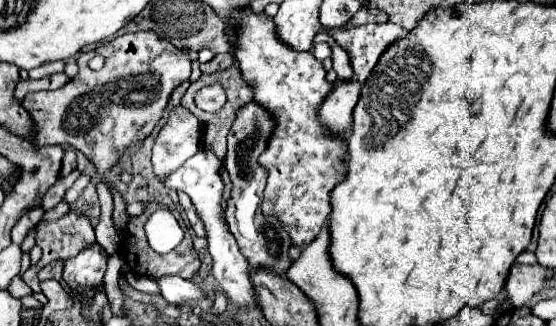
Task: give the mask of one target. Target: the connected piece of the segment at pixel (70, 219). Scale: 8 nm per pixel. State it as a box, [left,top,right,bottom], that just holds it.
[23,213,95,293]

